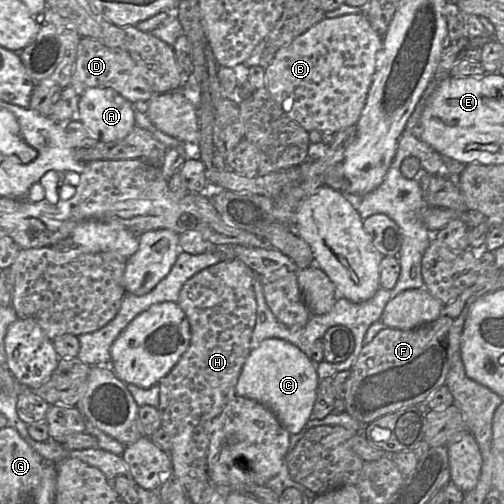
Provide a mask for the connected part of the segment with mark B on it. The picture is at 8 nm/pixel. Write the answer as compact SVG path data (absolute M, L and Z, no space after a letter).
M363 13L325 18L290 44L279 48L270 65L265 69L265 87L273 99L292 120L307 132L337 133L356 125L365 106L367 94L375 73L376 55L382 45L380 36Z

